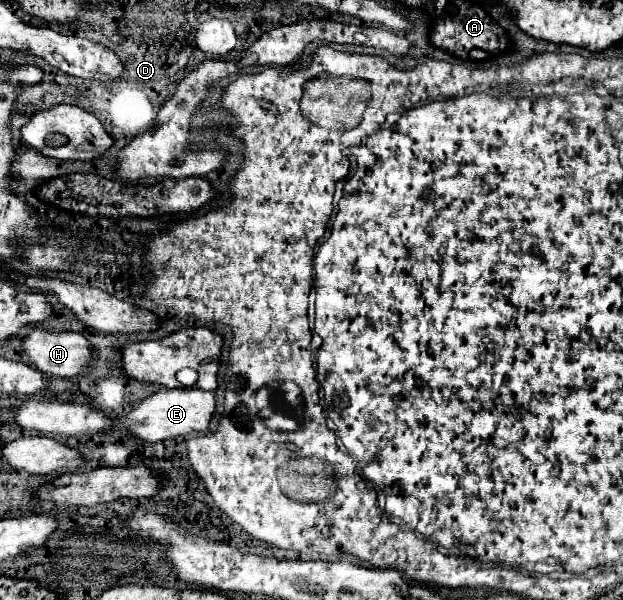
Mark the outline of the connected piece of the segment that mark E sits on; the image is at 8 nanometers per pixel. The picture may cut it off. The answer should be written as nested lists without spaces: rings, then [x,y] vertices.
[[[163,389],[143,401],[139,401],[127,417],[123,417],[123,425],[131,429],[131,433],[143,441],[165,441],[179,435],[209,431],[209,423],[217,409],[215,395],[211,391],[201,389]]]

